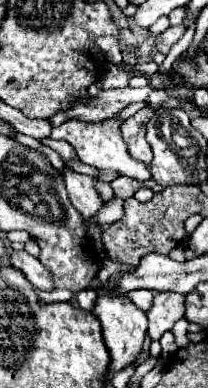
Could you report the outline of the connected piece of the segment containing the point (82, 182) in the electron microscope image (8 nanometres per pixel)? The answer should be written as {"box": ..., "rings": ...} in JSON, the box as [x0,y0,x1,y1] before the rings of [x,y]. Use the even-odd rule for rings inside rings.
{"box":[62,167,102,219],"rings":[[[64,167],[62,179],[66,183],[72,205],[82,213],[84,219],[90,219],[102,207],[98,191],[94,189],[94,179],[88,175],[74,173],[70,167]]]}

